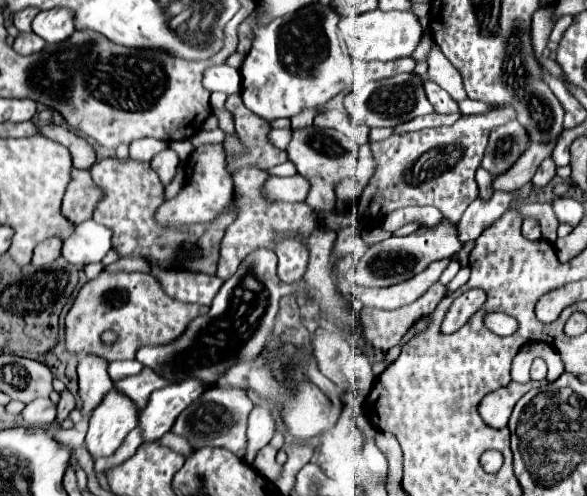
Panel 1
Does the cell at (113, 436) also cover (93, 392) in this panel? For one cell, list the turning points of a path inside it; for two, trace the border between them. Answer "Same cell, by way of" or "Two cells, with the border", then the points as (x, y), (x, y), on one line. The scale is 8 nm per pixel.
Two cells, with the border (86, 426), (92, 411), (100, 403), (103, 403), (106, 395), (114, 388)

